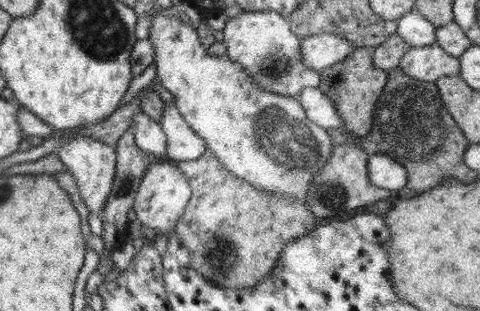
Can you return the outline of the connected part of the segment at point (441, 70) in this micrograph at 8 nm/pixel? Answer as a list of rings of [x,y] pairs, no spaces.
[[[436,43],[423,47],[410,46],[404,54],[405,57],[399,63],[398,68],[413,79],[434,82],[440,77],[460,73],[459,59],[451,57]]]

